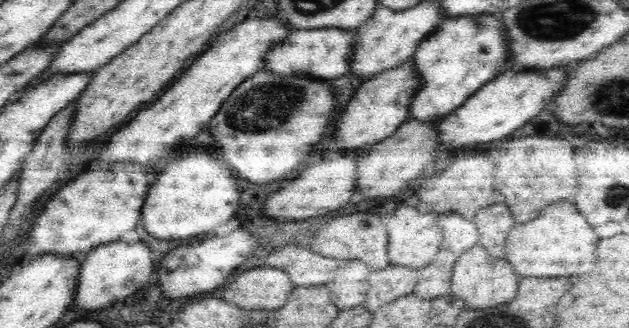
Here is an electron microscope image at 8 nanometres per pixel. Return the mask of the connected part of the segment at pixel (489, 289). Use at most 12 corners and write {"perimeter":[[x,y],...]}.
{"perimeter":[[475,245],[455,262],[450,294],[466,309],[513,301],[509,261]]}

